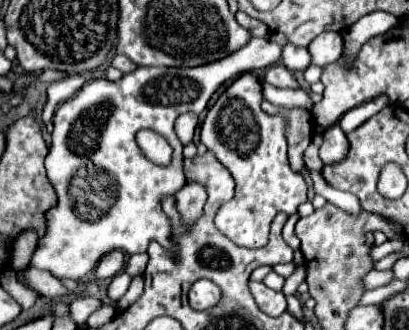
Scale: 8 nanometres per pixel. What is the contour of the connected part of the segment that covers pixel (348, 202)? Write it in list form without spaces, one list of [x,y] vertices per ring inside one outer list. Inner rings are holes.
[[[310,170],[310,176],[312,176],[312,182],[314,182],[316,194],[322,194],[328,202],[350,214],[358,214],[362,211],[359,199],[355,195],[350,192],[330,188],[324,182],[324,178],[322,178],[322,174],[318,170]]]

